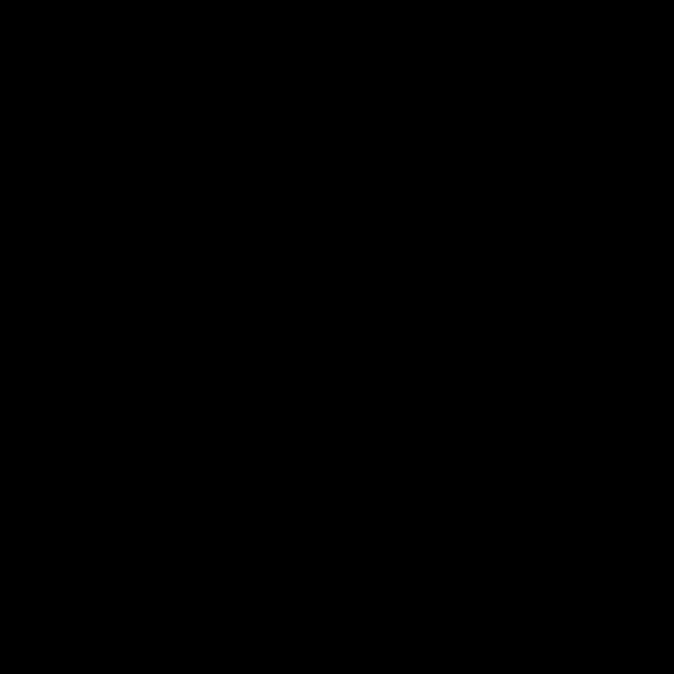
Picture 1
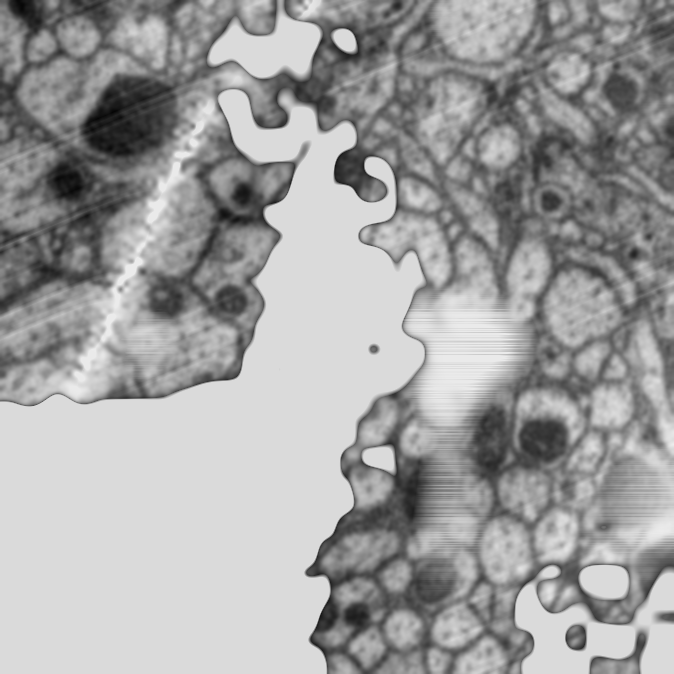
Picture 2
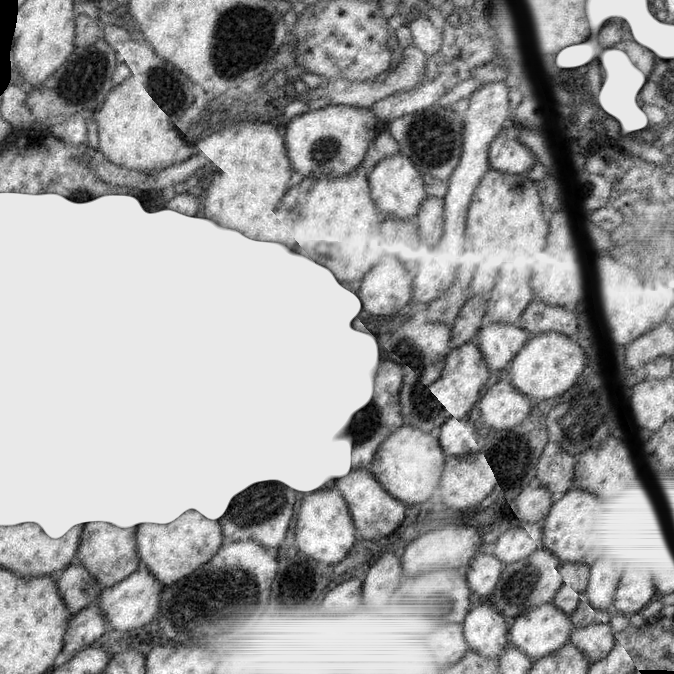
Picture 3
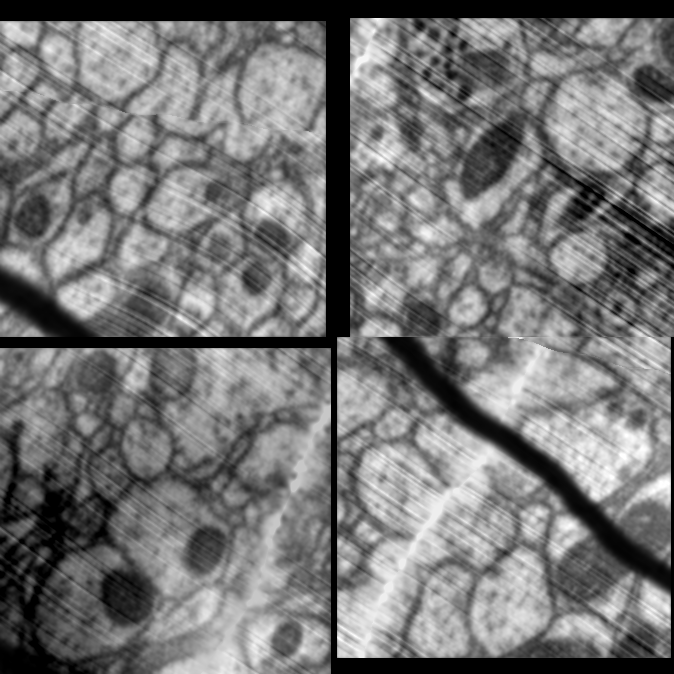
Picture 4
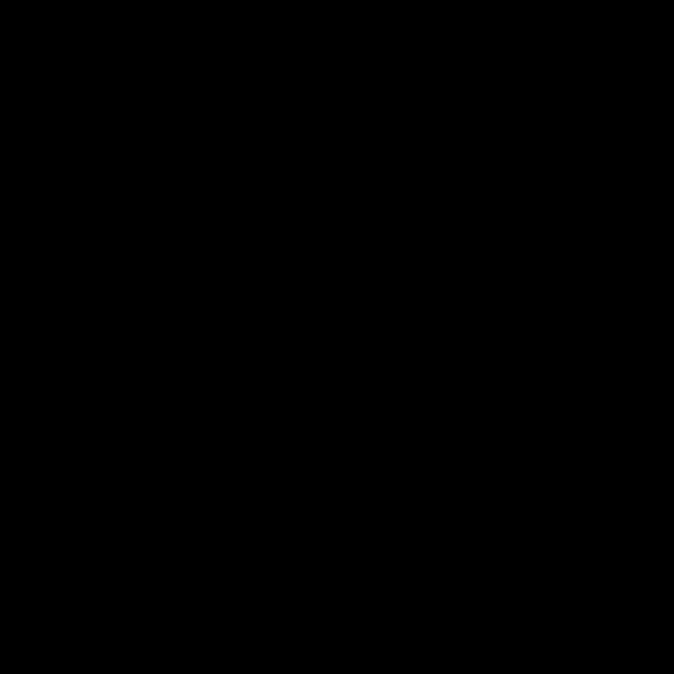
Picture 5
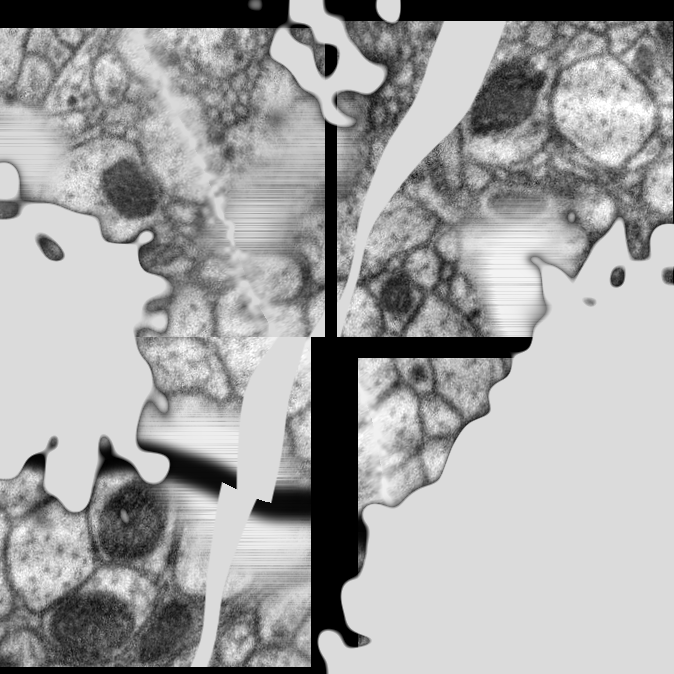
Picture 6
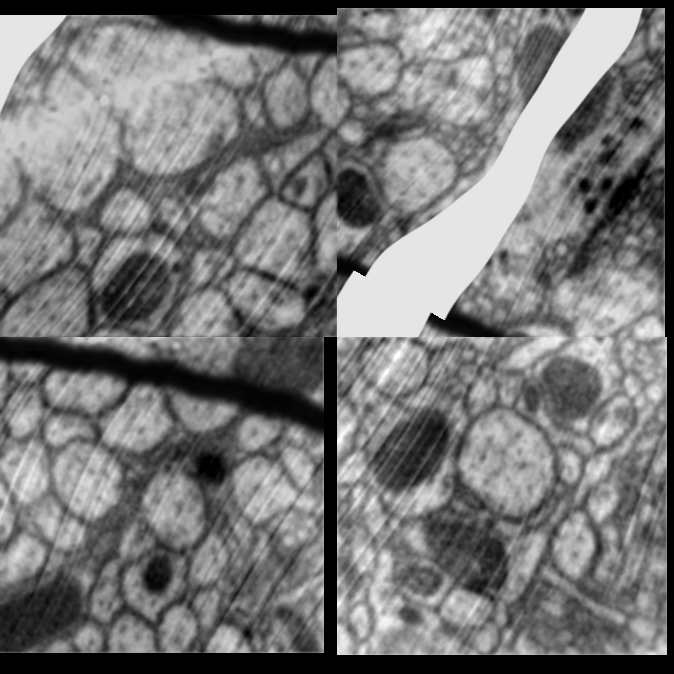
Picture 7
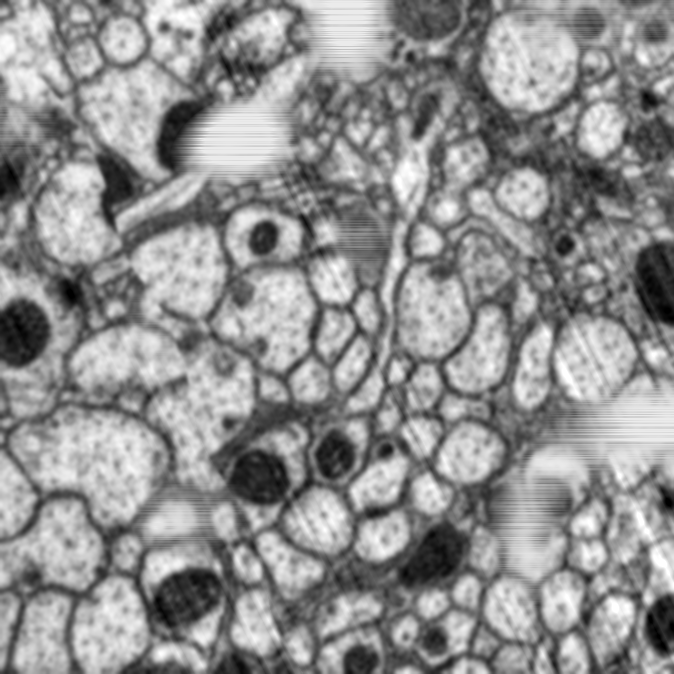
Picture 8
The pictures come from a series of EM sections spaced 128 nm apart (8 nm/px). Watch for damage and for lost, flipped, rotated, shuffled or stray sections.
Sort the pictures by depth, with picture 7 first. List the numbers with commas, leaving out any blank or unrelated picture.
7, 6, 4, 8, 3, 2

